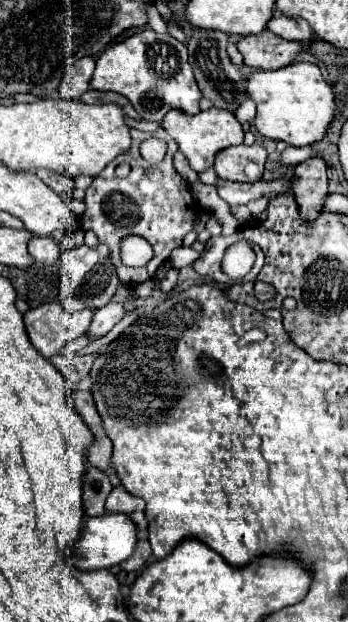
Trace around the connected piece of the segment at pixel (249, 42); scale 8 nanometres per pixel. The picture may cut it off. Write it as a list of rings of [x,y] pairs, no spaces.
[[[270,30],[244,36],[236,46],[244,56],[244,64],[258,70],[278,70],[282,66],[288,66],[302,50],[298,42],[288,42]]]

